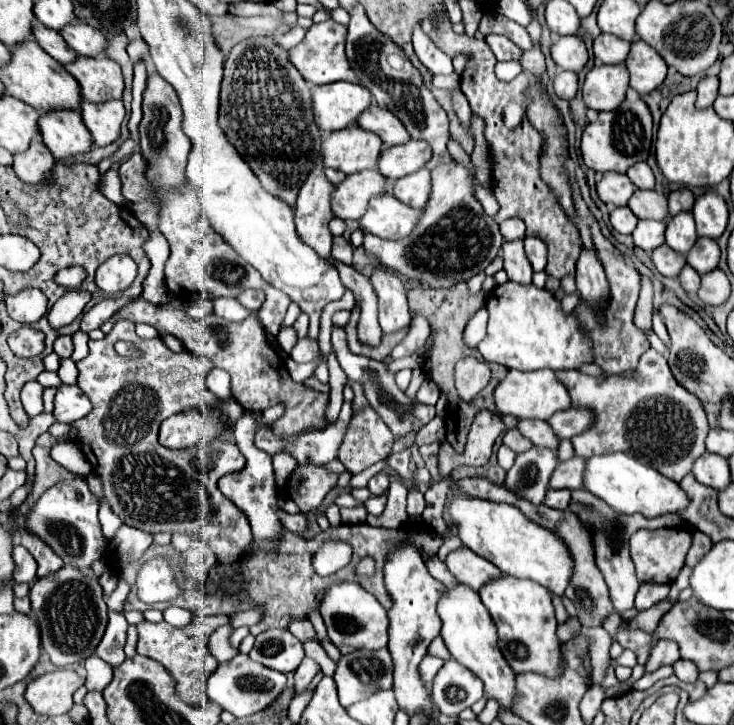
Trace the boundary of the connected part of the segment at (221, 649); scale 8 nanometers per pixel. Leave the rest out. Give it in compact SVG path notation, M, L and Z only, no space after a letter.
M220 626L214 636L210 638L210 652L220 660L226 662L230 658L234 658L238 654L238 650L230 644L230 634L232 634L232 626Z

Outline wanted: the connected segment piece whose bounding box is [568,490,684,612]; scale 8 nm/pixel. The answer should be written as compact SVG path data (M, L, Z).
M574 490L570 498L570 512L590 528L592 532L592 544L594 544L594 556L596 556L596 566L600 568L608 588L610 588L610 598L616 606L618 612L628 610L634 606L634 596L640 588L640 582L634 574L634 562L630 558L628 550L628 540L630 536L640 530L640 528L668 528L668 526L682 526L684 520L678 514L666 514L662 518L646 518L642 514L622 514L612 510L602 498L590 494L588 490Z

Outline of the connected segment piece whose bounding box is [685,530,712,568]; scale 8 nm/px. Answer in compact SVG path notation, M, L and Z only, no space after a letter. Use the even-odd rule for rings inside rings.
M692 530L692 546L686 555L685 565L694 568L711 548L712 542L706 534L699 530Z

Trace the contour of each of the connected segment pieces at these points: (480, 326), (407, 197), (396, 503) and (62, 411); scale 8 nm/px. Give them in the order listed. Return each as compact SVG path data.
M486 308L478 310L470 318L470 322L468 322L466 330L464 330L464 340L466 340L466 344L470 348L476 348L476 344L484 338L484 334L486 334L486 322L488 322L488 310Z
M422 168L394 182L392 194L414 208L424 208L430 198L430 170Z
M390 484L388 504L384 508L384 514L382 516L368 516L368 524L386 526L386 528L396 528L398 524L402 526L408 520L406 496L408 496L408 488L404 484Z
M62 384L58 388L58 394L54 398L54 418L58 422L72 424L72 422L84 418L90 410L92 410L92 404L78 386Z

